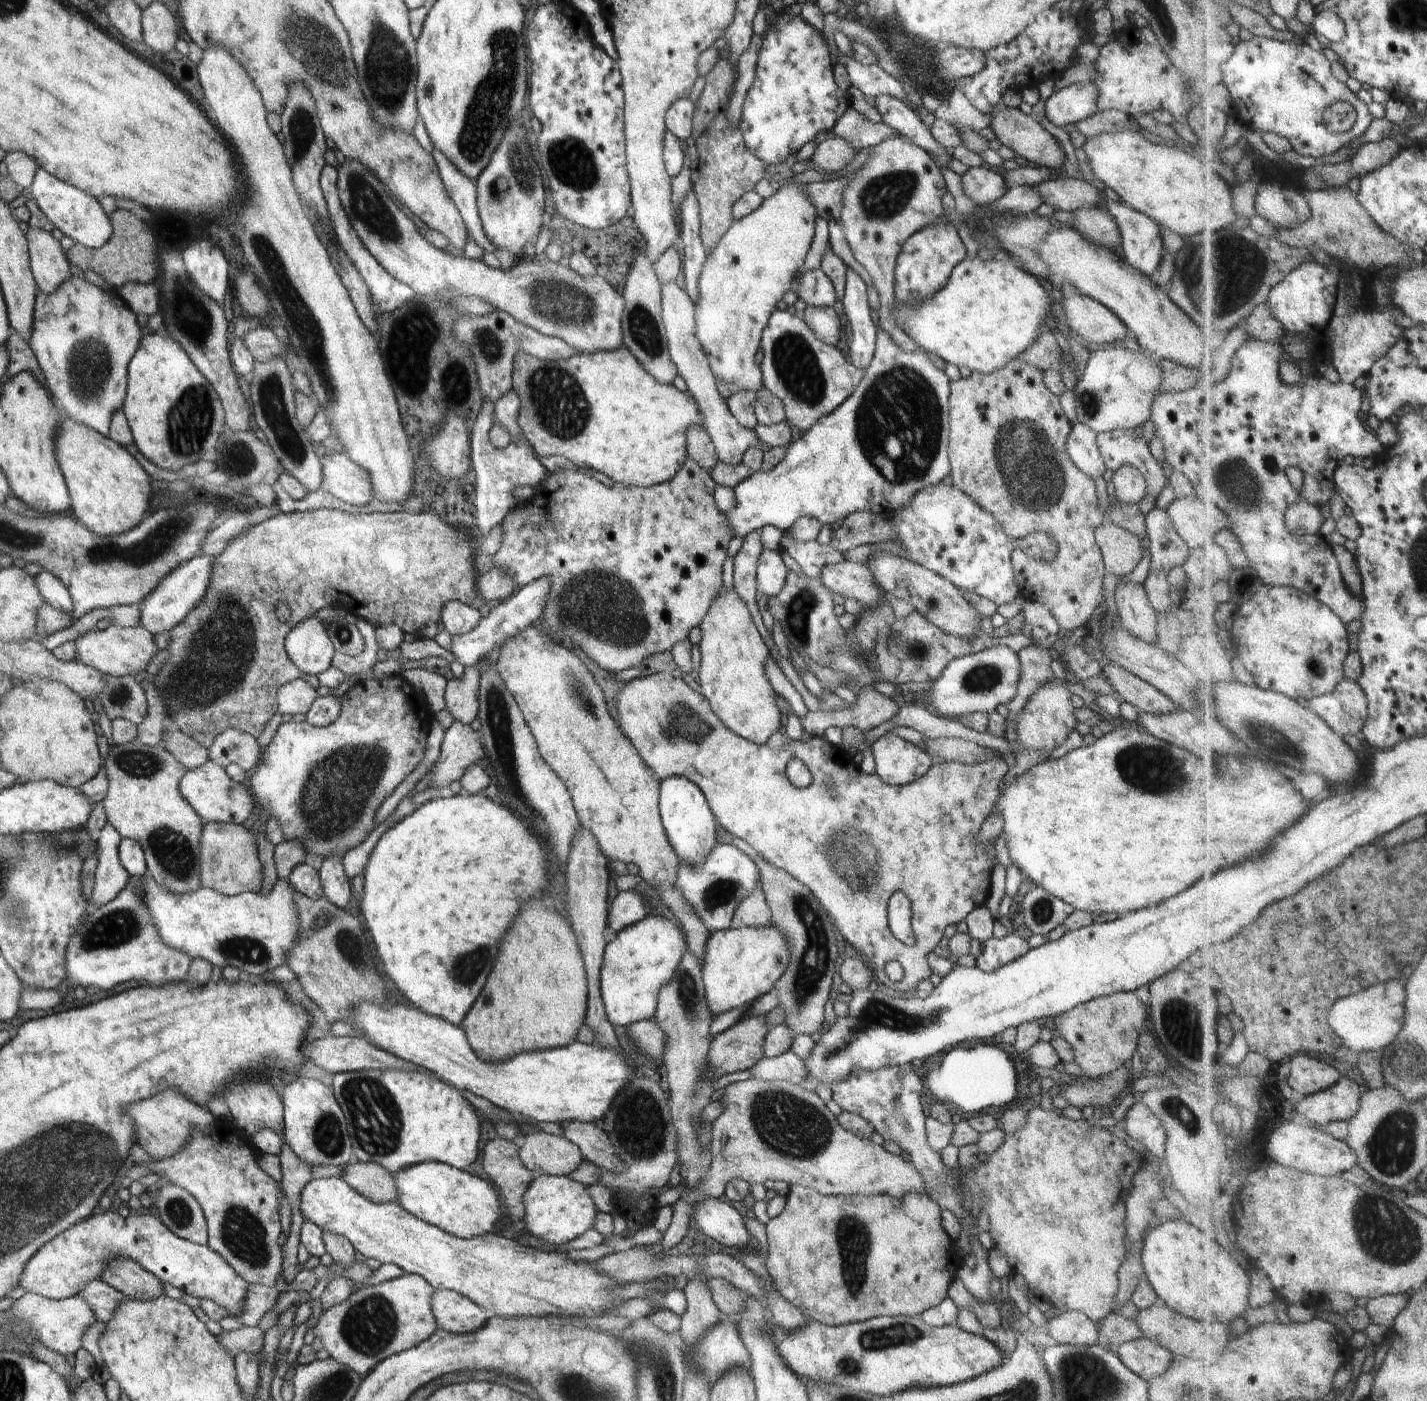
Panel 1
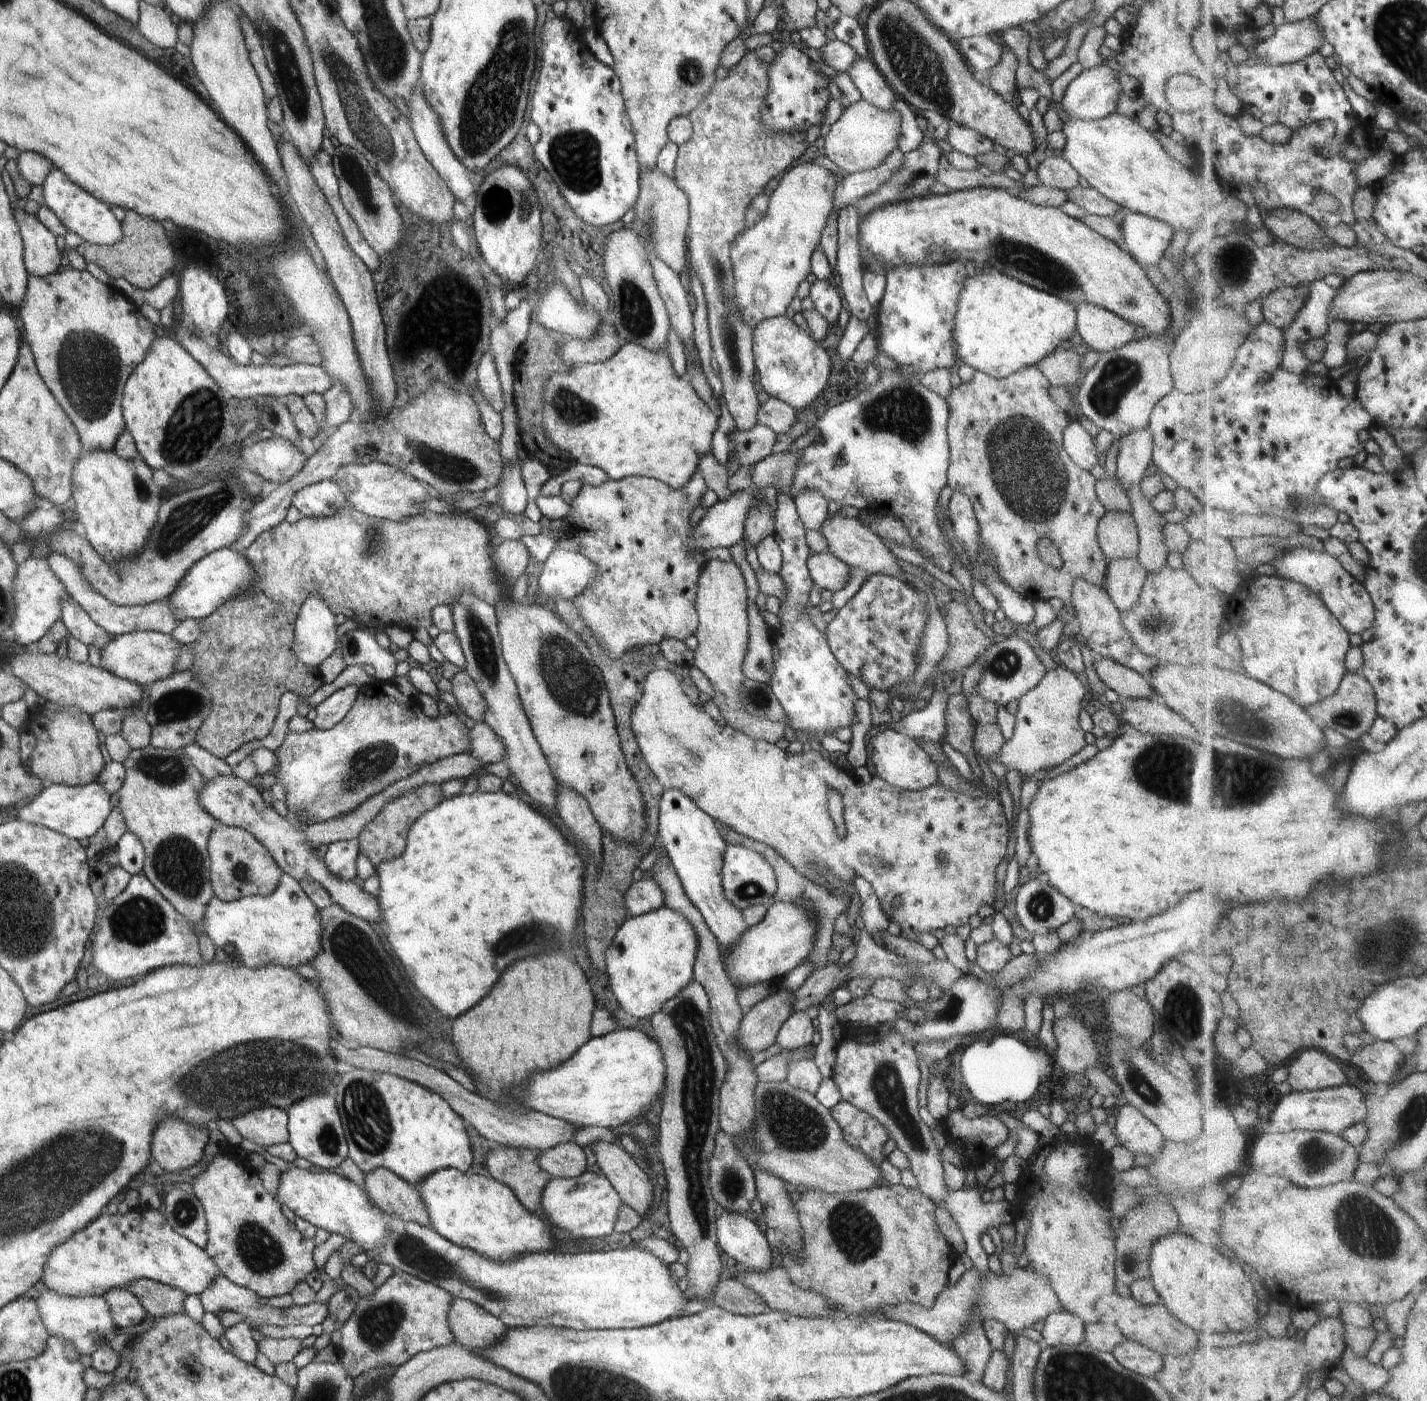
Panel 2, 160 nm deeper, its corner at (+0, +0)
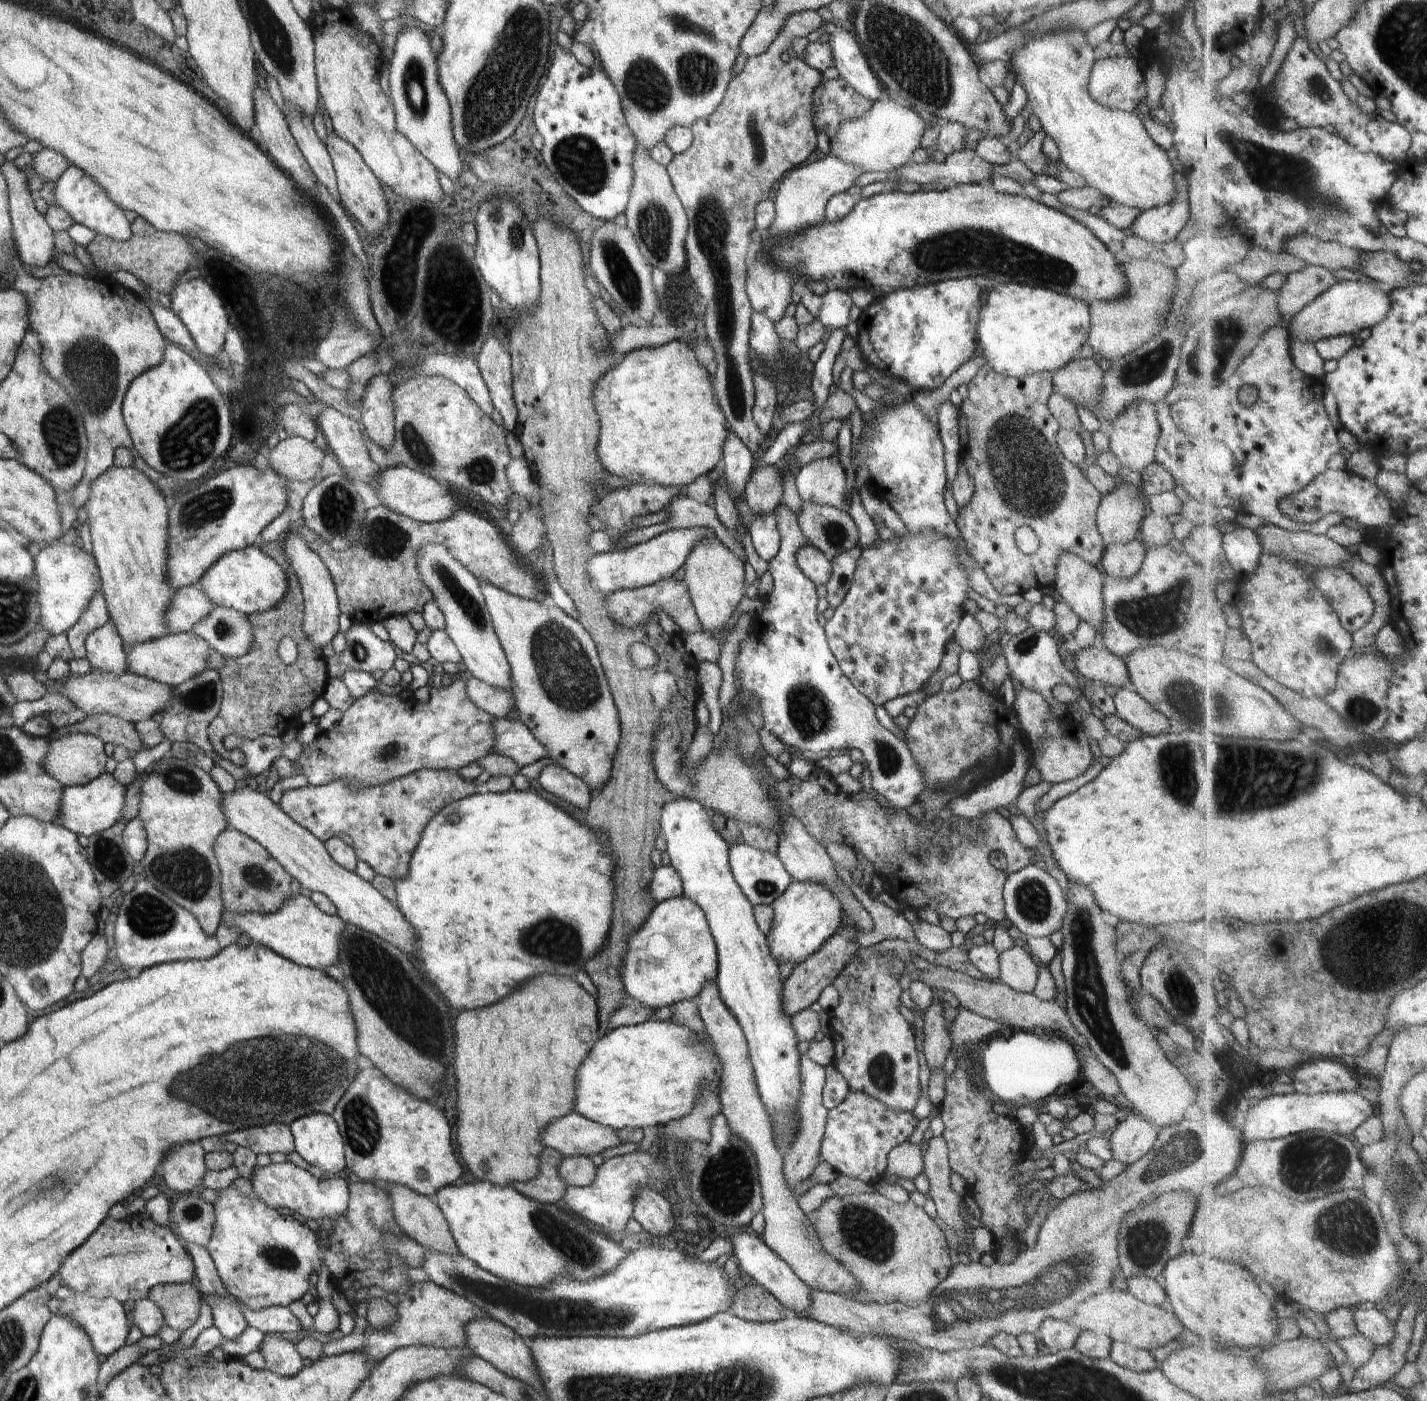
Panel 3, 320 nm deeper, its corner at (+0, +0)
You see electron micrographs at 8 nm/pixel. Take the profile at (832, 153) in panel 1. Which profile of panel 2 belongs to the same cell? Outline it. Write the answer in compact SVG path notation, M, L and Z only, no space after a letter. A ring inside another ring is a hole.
M861 99L845 108L840 118L831 126L830 131L824 137L824 154L846 172L871 171L877 169L890 153L899 148L897 140L900 131L900 113L895 107L883 111Z

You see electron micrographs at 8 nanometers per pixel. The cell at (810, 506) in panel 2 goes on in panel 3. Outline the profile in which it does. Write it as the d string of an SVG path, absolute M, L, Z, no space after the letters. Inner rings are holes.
M832 457L805 464L798 471L795 485L803 501L835 505L844 512L849 510L845 469Z

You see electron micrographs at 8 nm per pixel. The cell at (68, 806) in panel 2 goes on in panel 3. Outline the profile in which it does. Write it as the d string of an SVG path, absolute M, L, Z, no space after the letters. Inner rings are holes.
M112 773L101 774L86 785L63 787L59 820L56 824L71 830L77 837L80 835L89 837L96 832L112 828L114 823L122 817L125 788Z

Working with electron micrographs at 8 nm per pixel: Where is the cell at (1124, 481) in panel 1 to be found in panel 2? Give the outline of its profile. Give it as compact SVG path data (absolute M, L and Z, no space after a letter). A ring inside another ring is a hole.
M1148 427L1133 430L1118 438L1116 455L1117 474L1120 484L1138 485L1153 462L1153 440Z

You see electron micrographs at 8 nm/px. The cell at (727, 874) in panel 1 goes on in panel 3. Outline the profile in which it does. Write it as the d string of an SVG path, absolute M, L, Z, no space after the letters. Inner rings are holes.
M746 843L729 847L729 865L737 885L753 905L771 906L793 881L792 875L777 854L751 847Z

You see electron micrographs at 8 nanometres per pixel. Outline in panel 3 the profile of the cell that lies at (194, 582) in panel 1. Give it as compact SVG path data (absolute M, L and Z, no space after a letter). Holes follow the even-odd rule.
M249 546L236 552L229 552L219 558L200 580L201 589L215 606L230 607L245 615L270 610L285 599L288 594L289 578L269 554L258 546Z

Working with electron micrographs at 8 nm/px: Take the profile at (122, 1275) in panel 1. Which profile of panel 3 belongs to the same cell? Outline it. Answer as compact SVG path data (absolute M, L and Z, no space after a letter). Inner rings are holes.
M182 1283L173 1285L156 1285L149 1290L148 1299L153 1300L164 1315L166 1324L172 1328L184 1332L190 1326L196 1324L200 1304L204 1301L198 1286L195 1283Z

